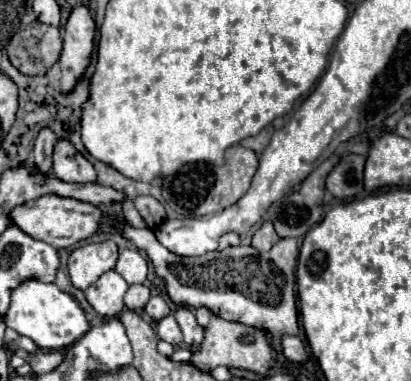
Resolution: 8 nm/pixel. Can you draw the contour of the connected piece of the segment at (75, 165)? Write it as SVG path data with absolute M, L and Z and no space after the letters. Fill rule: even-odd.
M60 139L56 143L52 171L62 181L70 181L70 183L96 181L94 179L96 171L92 167L92 163L84 155L80 155L76 151L76 147L72 147L72 143L68 143L68 139Z

